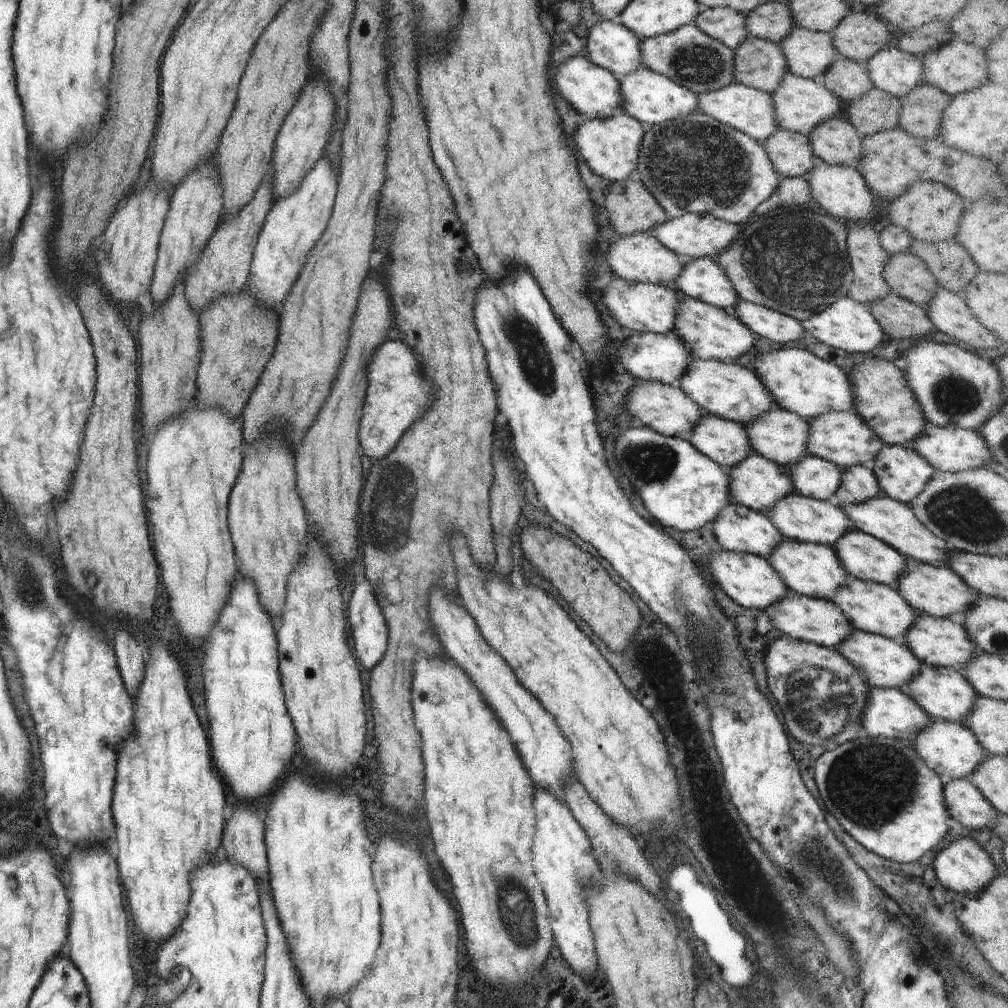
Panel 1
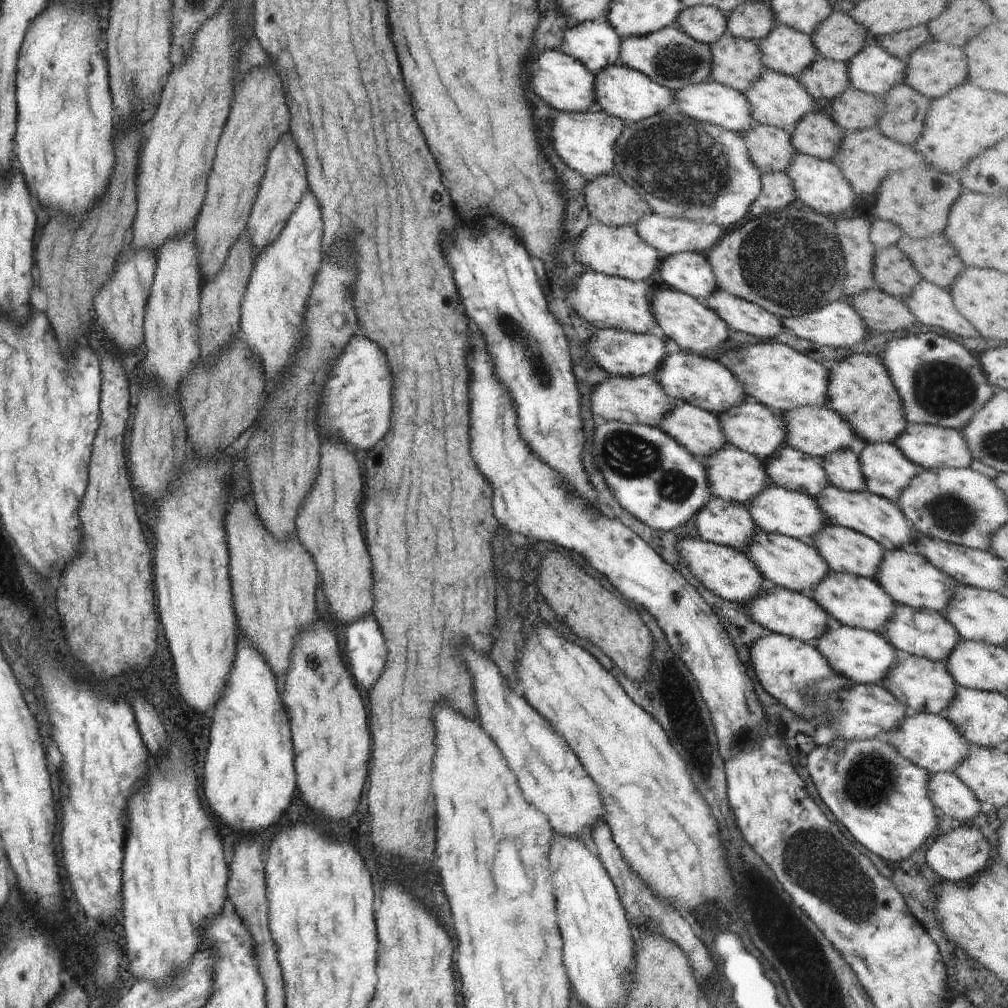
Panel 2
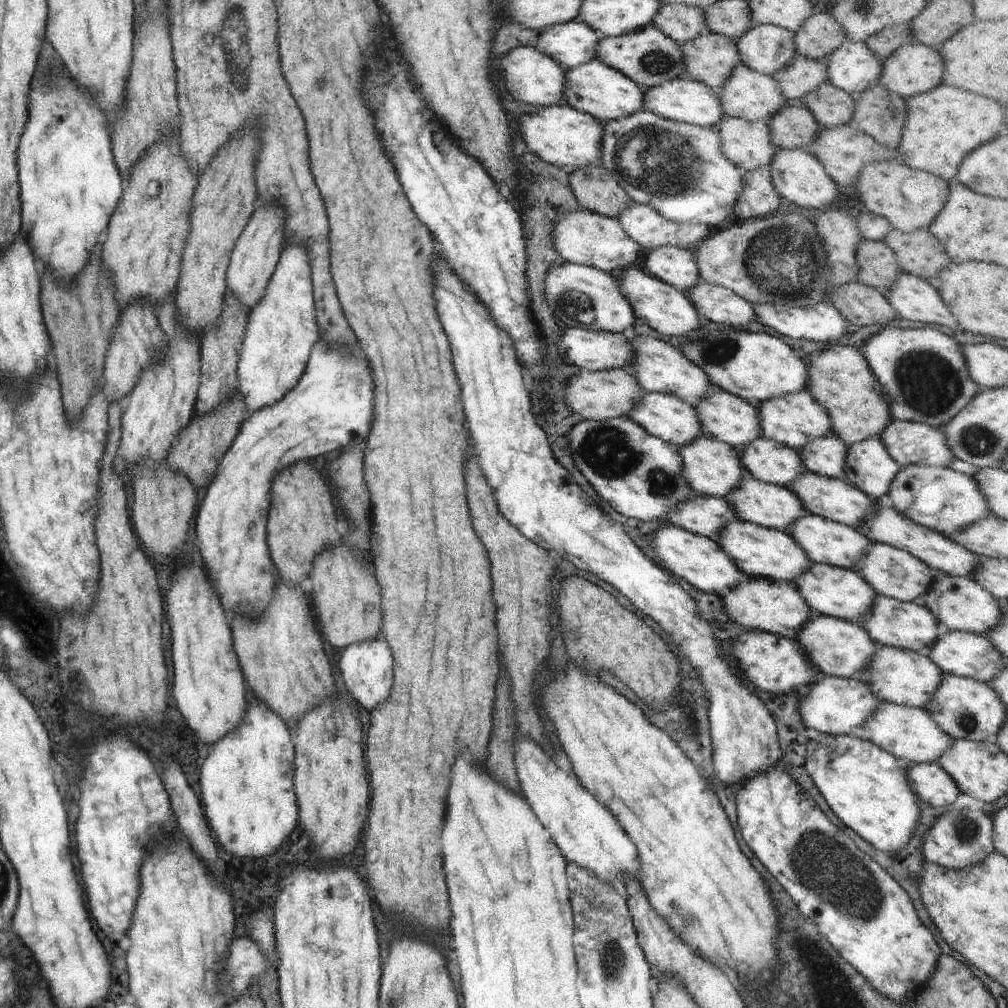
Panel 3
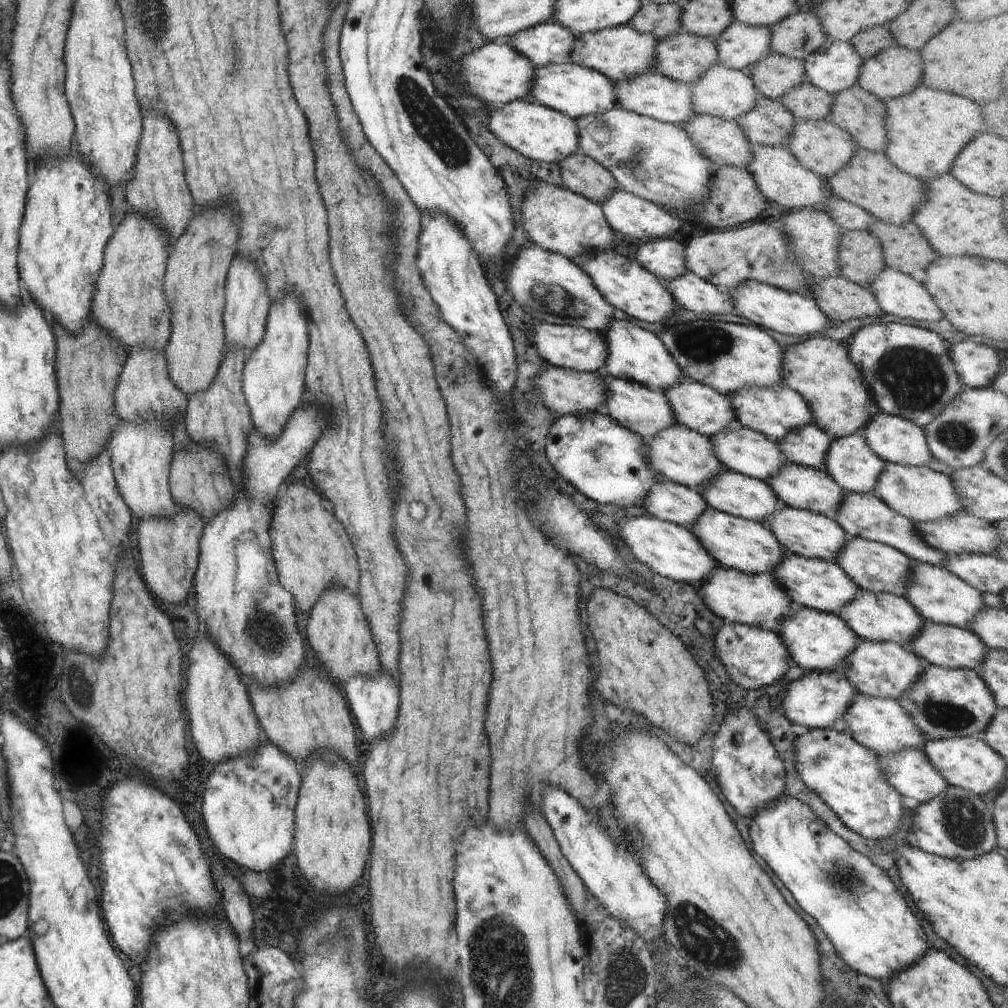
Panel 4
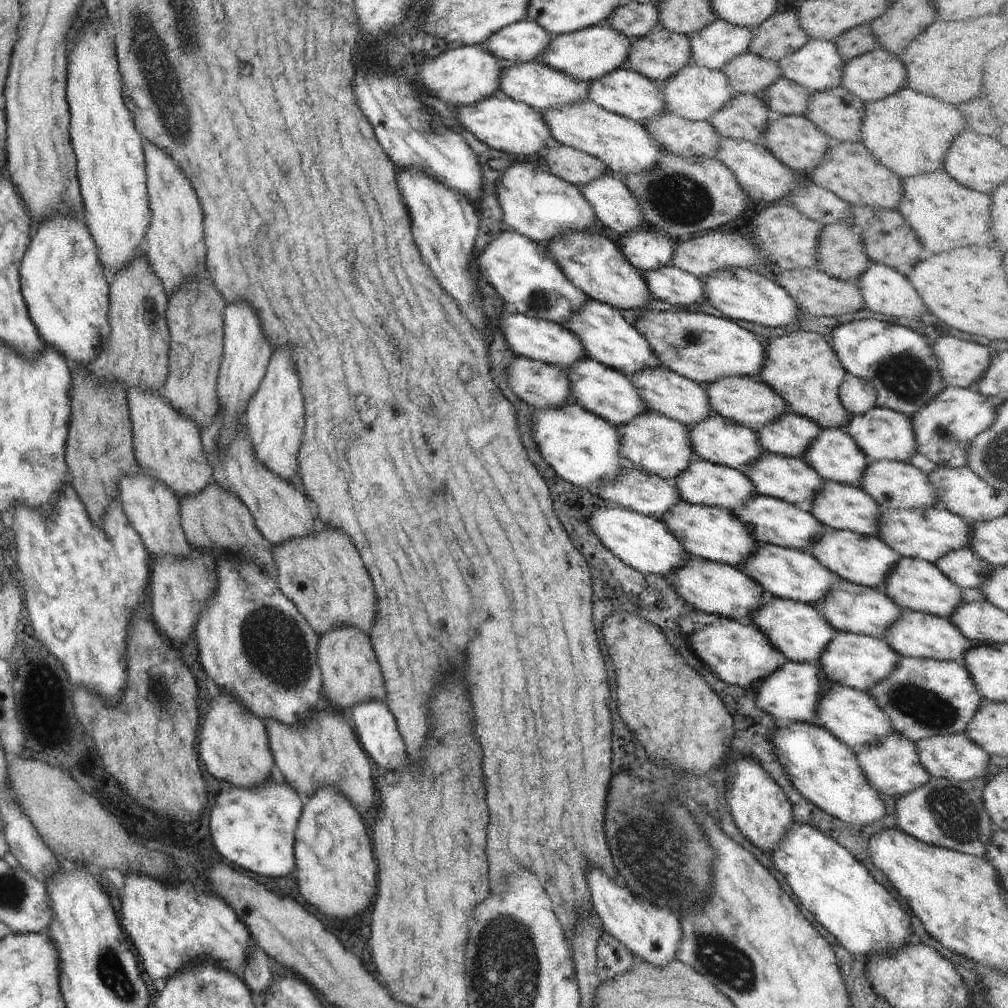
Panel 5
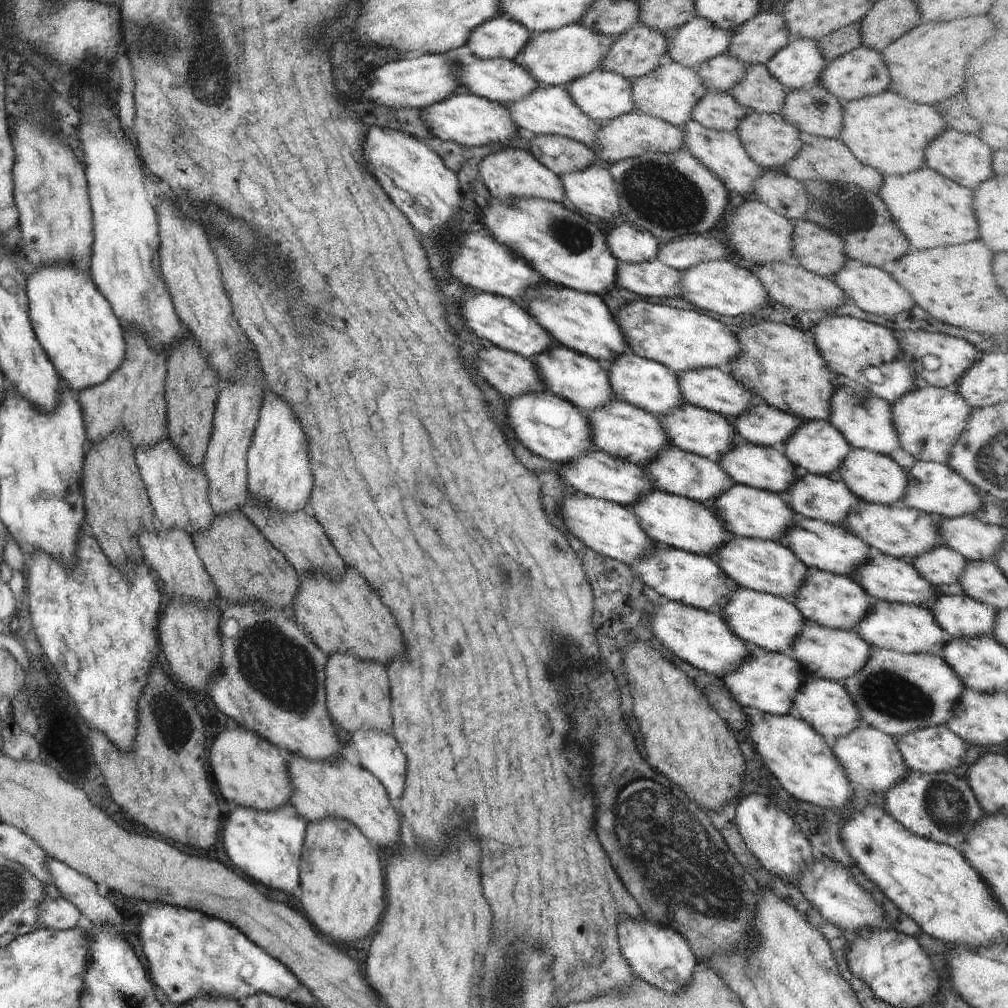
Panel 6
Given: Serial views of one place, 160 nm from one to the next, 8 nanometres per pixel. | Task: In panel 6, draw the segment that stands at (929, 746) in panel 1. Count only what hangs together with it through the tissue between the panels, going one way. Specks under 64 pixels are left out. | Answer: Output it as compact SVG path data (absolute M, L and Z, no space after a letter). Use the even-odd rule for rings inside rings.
M808 675L801 688L792 696L792 706L789 714L805 720L826 742L834 742L838 737L844 736L861 721L857 706L849 697L848 691L842 682L831 681L813 675Z

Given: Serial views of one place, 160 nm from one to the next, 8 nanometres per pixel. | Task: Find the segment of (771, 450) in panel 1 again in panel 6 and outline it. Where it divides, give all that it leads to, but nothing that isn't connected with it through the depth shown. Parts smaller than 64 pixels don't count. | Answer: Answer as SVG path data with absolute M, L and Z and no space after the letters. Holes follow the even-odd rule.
M622 353L603 363L613 394L627 403L661 418L682 403L686 403L678 386L677 376L663 364L642 358L634 353Z

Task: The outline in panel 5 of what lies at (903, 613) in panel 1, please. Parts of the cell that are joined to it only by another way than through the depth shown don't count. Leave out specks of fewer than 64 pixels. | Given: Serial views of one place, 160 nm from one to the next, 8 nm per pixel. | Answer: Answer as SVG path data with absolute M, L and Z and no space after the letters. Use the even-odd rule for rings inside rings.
M759 544L740 570L755 580L766 594L816 605L824 598L838 577L808 551L773 544Z

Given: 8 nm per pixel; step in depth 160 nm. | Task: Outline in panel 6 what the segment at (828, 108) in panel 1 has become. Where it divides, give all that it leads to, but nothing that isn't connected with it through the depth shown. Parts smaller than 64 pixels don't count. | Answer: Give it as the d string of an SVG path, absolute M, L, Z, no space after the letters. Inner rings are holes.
M664 56L652 72L631 82L633 110L643 115L662 119L677 127L683 127L691 119L694 105L708 92L702 84L697 69L688 68Z

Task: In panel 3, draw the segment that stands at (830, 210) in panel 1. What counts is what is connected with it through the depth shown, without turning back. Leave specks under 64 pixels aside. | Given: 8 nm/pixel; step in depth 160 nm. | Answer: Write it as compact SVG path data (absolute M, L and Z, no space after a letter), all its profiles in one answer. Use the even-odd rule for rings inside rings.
M777 149L769 162L769 171L775 191L788 202L808 208L808 210L825 210L836 200L842 189L828 176L820 161L808 150Z

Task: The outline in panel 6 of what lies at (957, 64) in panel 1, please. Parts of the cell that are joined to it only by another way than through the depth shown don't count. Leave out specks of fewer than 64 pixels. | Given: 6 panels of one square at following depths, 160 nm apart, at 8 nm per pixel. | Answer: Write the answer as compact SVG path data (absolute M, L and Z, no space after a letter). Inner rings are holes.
M858 46L827 63L820 73L819 83L832 96L845 103L851 100L863 99L864 97L876 96L876 94L886 91L890 79L881 53L864 46Z

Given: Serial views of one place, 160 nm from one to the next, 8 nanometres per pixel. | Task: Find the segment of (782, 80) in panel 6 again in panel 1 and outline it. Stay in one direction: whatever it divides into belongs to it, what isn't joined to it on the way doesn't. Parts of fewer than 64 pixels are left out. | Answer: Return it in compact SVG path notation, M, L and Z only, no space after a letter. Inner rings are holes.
M884 47L865 63L874 87L903 99L923 82L922 61L921 57L902 52L896 47Z

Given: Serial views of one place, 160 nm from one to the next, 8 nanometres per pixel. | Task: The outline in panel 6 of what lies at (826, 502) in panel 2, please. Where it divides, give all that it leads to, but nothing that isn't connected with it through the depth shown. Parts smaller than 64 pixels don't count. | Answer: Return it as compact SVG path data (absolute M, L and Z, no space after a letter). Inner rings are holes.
M741 439L721 456L718 464L734 483L780 494L786 493L794 479L803 473L786 458L782 449L747 443Z

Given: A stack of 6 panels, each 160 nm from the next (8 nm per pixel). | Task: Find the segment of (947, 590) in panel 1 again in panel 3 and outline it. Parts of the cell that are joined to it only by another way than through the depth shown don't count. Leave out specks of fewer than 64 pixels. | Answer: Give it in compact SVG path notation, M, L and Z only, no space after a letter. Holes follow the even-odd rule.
M870 542L866 552L857 560L855 568L863 576L863 579L874 589L877 595L890 597L900 602L916 602L922 595L928 594L934 578L938 574L909 552L887 544L872 542ZM892 566L902 566L906 576L900 579L892 576L890 573Z

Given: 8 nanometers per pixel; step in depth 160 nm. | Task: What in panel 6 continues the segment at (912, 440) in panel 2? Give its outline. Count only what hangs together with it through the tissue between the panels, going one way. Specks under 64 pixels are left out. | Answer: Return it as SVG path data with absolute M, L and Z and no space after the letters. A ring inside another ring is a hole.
M845 381L836 389L829 400L829 422L837 428L851 447L866 449L883 455L899 448L897 433L891 422L891 406L887 400L870 393L861 397L855 390L858 386Z

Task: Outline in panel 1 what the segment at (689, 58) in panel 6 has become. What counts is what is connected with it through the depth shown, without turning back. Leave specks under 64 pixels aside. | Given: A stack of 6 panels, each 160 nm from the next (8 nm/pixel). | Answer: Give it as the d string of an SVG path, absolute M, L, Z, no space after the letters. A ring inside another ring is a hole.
M796 24L780 46L787 70L805 79L821 78L838 55L832 34L814 32Z

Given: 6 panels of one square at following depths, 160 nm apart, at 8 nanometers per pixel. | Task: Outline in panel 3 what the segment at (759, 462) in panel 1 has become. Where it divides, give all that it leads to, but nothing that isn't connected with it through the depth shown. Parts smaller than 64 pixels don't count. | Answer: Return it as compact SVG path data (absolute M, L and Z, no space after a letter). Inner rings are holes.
M702 434L683 444L677 451L683 462L682 474L690 488L698 495L726 498L744 476L745 470L741 465L738 451L715 438Z

